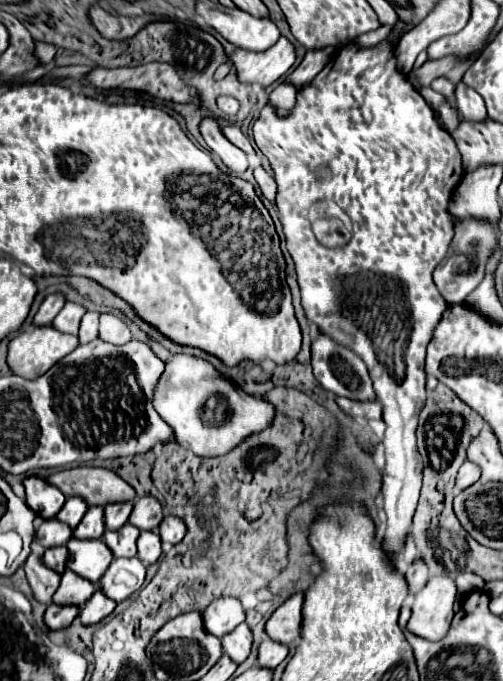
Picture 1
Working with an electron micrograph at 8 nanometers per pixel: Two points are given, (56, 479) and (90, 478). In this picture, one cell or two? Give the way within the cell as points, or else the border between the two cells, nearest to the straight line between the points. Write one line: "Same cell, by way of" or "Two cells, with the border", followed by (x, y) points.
Same cell, by way of (73, 477)

